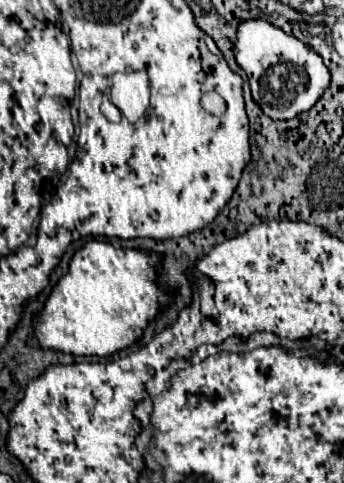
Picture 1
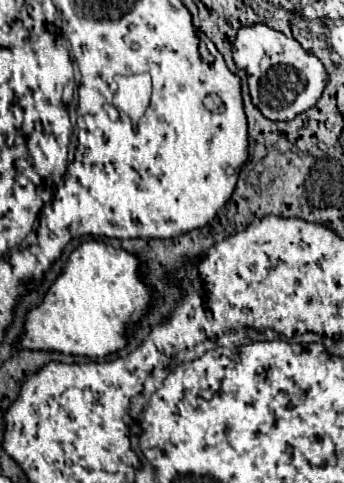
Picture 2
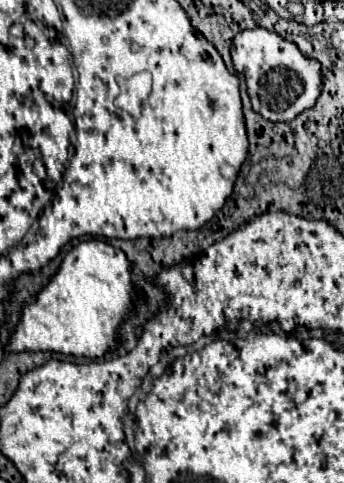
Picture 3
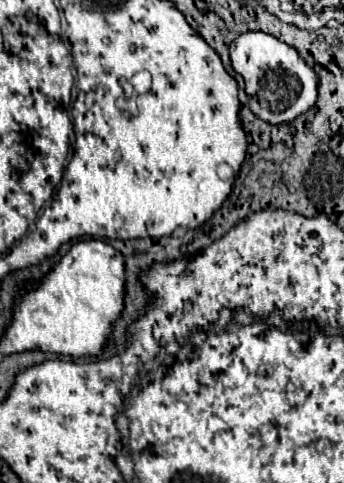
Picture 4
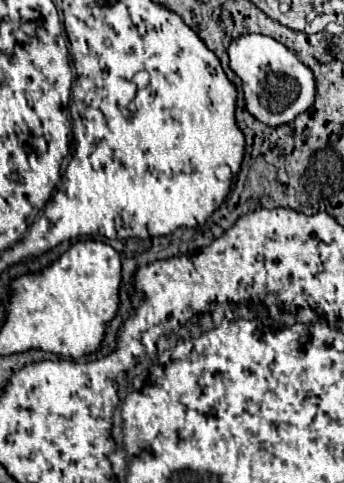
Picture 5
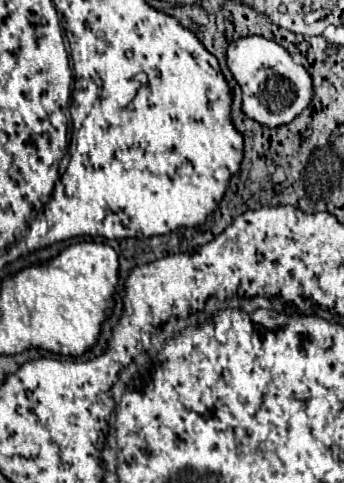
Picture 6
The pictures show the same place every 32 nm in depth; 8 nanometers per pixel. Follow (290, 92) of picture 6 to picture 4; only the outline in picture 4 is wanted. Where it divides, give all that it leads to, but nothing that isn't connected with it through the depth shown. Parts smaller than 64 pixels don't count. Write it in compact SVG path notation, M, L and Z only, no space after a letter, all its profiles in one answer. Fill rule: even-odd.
M244 32L230 44L232 68L246 82L246 94L250 96L250 110L270 124L292 122L296 116L314 106L318 98L318 74L310 64L302 60L296 48L278 40L266 32ZM260 82L260 102L258 102Z

